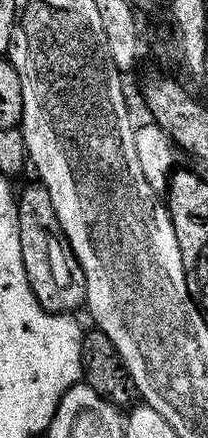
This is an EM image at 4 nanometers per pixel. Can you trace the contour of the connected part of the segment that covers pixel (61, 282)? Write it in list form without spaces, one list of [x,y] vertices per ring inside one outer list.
[[[27,186],[17,194],[19,208],[19,235],[21,236],[21,260],[25,260],[25,272],[29,276],[29,284],[43,308],[51,314],[71,314],[78,306],[82,307],[87,300],[85,276],[81,264],[75,258],[66,238],[63,237],[57,216],[53,212],[53,200],[49,200],[49,192],[36,186]]]

